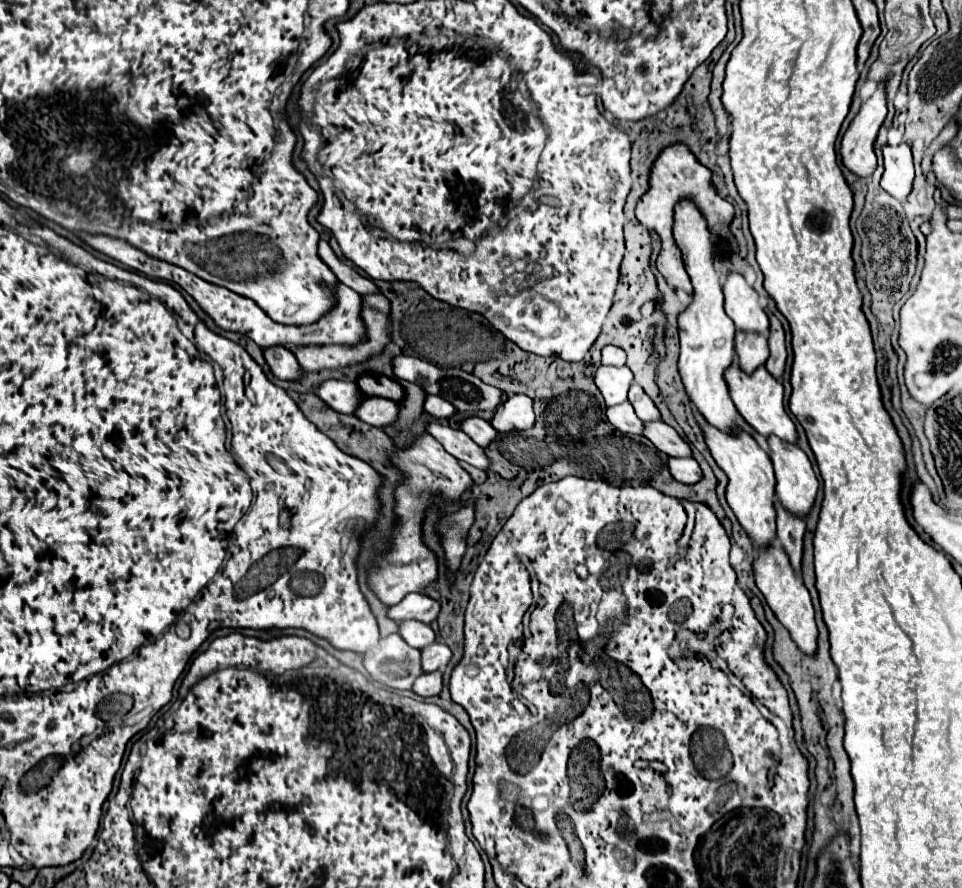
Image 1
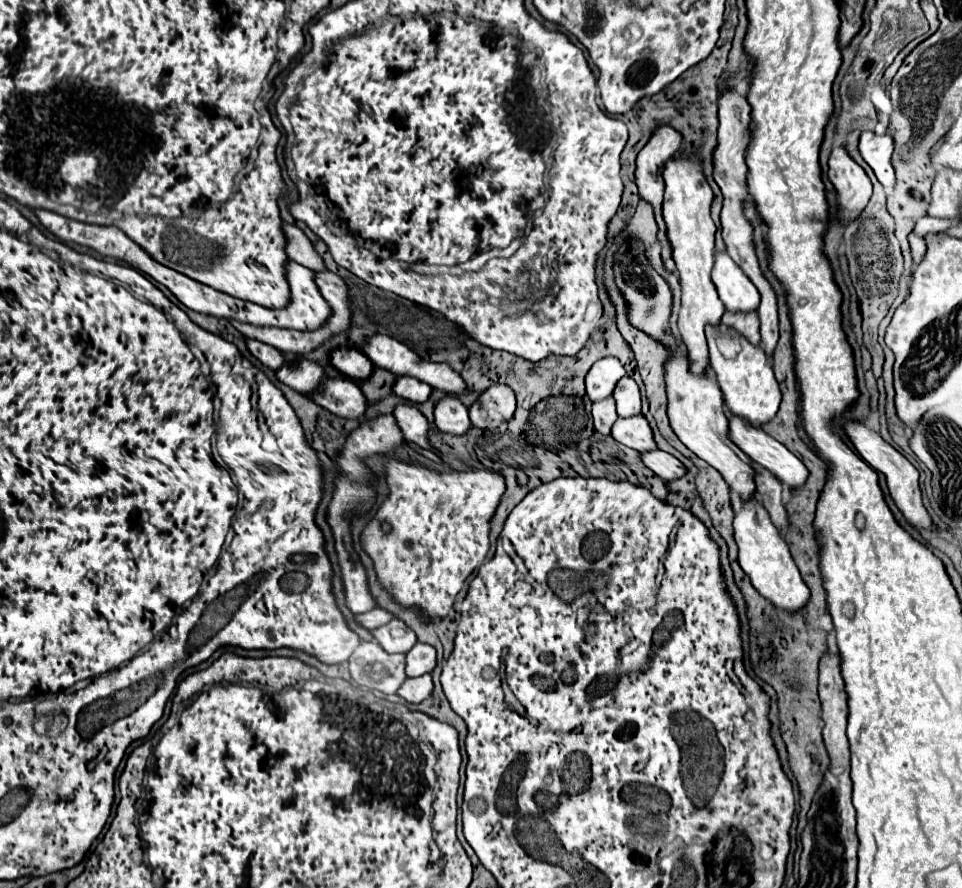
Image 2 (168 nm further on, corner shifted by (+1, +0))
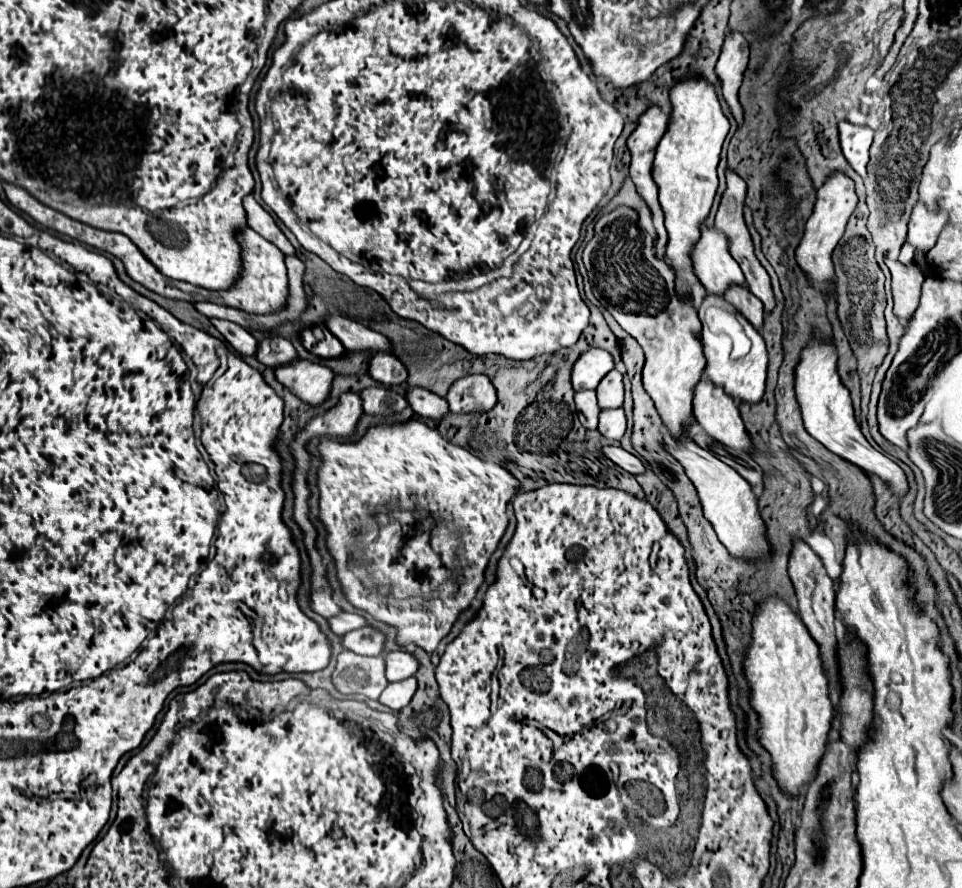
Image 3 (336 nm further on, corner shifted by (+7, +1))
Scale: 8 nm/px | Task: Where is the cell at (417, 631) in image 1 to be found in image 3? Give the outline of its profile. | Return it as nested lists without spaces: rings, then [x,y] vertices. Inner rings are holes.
[[[364,626],[358,630],[352,630],[348,634],[342,636],[340,640],[342,648],[354,652],[354,654],[362,654],[362,656],[384,656],[384,634]]]

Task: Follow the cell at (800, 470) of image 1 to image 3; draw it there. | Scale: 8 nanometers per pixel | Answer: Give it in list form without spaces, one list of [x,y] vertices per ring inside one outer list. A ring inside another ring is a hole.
[[[702,376],[698,386],[694,386],[694,418],[720,444],[744,452],[752,448],[738,406],[706,376]]]

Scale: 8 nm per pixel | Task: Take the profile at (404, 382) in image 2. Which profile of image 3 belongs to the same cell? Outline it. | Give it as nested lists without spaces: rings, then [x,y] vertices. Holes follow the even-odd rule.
[[[374,354],[368,362],[368,374],[382,384],[402,384],[406,380],[406,368],[392,354]]]

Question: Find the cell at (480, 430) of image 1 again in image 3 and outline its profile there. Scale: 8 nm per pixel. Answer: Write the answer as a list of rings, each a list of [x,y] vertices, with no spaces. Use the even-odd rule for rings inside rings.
[[[408,388],[406,390],[406,400],[410,404],[410,408],[424,418],[442,418],[448,412],[448,404],[444,398],[434,396],[432,392],[428,392],[426,388]]]

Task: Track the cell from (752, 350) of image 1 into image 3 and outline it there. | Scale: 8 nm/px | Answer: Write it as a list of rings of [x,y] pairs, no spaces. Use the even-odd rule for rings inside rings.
[[[732,284],[728,290],[726,290],[726,296],[724,296],[730,304],[734,304],[742,314],[744,318],[748,318],[748,322],[760,330],[762,328],[762,320],[764,320],[764,310],[762,310],[762,302],[758,298],[754,298],[754,294],[750,294],[748,286],[740,286],[740,284]]]

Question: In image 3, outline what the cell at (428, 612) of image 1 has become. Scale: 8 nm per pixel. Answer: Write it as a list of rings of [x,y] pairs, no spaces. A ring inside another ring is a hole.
[[[342,612],[342,614],[336,614],[336,616],[328,618],[330,630],[334,634],[338,634],[338,636],[342,636],[342,634],[346,634],[350,630],[362,628],[364,624],[366,624],[366,620],[362,616],[358,616],[358,614],[346,614],[346,612]]]

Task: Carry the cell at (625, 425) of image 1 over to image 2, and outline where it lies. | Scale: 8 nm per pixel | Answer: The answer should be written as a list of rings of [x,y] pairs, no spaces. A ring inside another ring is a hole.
[[[612,397],[594,403],[592,407],[592,417],[596,423],[596,431],[600,431],[602,435],[610,435],[612,431],[612,423],[616,423],[618,413],[616,413],[616,401]]]

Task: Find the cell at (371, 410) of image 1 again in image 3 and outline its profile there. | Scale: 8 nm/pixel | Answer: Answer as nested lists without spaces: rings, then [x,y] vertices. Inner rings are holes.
[[[298,358],[286,366],[276,366],[274,374],[276,380],[284,384],[300,400],[318,406],[326,400],[330,392],[334,372],[324,364]]]

